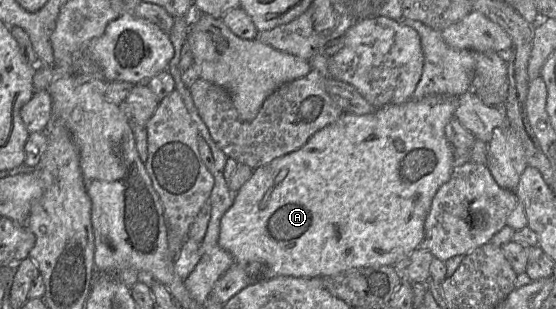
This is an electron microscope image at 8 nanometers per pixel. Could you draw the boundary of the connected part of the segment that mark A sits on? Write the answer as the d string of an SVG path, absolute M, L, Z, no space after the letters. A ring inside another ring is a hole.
M435 94L421 100L409 99L400 104L389 104L369 114L344 113L332 124L317 131L299 149L278 157L270 163L254 169L251 178L235 194L232 206L220 222L218 243L228 251L234 262L243 266L253 280L278 276L324 277L336 275L351 268L393 266L418 248L424 237L424 222L438 189L449 180L455 166L454 151L445 136L445 126L454 116L458 96Z

